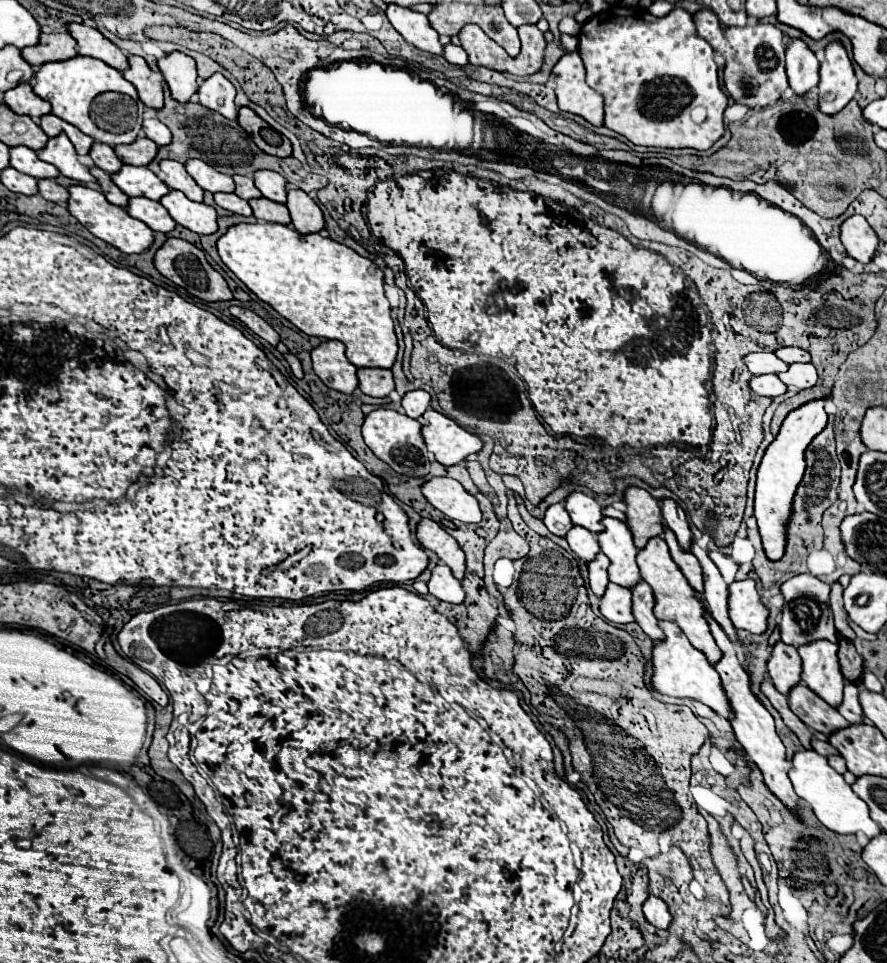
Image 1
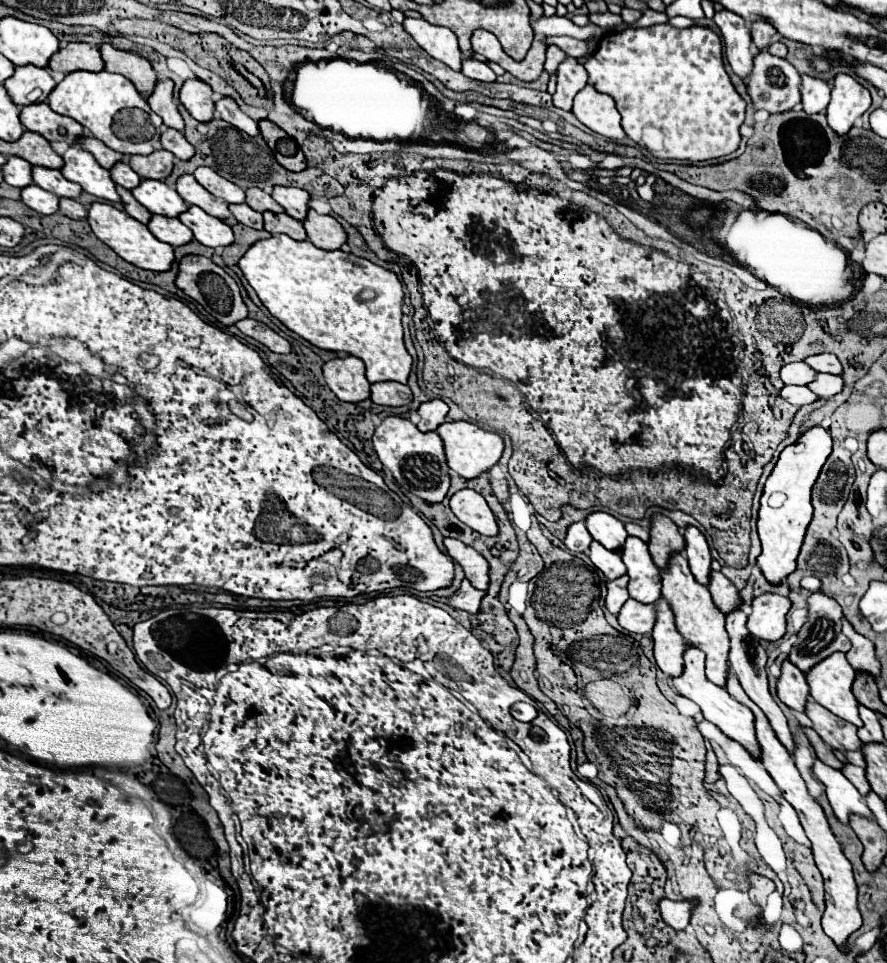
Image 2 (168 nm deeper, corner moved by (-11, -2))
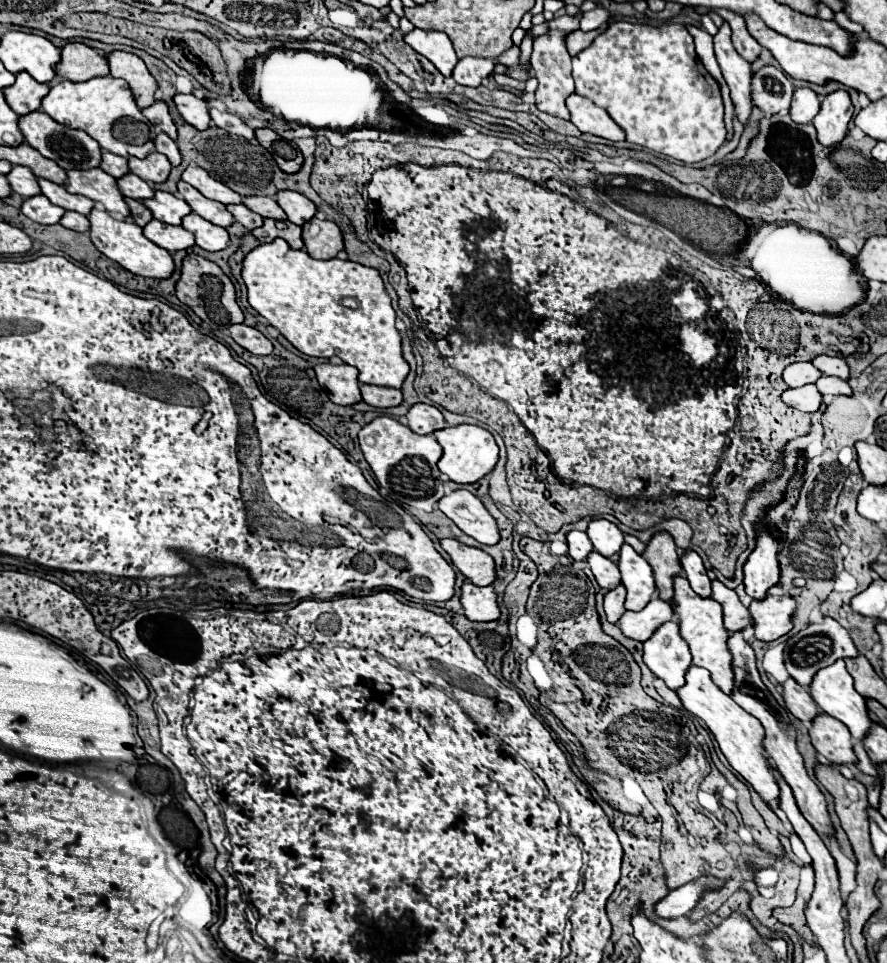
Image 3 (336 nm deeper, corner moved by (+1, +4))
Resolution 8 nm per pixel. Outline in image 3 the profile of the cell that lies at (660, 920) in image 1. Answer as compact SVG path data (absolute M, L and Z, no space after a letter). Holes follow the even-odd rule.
M702 876L698 880L692 880L680 888L670 890L666 898L662 898L656 904L656 914L662 918L678 918L694 910L694 906L700 902L704 892L714 892L724 886L722 880L714 876Z

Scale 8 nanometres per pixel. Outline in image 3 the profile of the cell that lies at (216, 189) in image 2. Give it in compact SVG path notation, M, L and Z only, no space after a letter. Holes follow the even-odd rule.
M190 164L190 166L184 170L182 180L188 182L190 186L194 186L194 188L196 188L200 194L204 194L206 198L216 200L216 202L220 202L220 204L224 204L224 206L228 206L228 204L240 204L240 202L242 202L242 196L240 196L240 194L236 194L234 190L230 190L230 188L224 186L222 182L214 180L214 178L212 178L206 170L202 170L200 166Z

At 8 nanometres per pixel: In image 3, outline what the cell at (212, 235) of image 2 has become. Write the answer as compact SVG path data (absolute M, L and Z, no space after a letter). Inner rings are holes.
M194 212L184 218L182 226L196 236L196 244L198 244L202 250L218 252L218 250L224 250L224 248L230 244L230 236L228 236L228 232L226 232L224 228L214 226L212 222L200 218L200 216L194 214Z

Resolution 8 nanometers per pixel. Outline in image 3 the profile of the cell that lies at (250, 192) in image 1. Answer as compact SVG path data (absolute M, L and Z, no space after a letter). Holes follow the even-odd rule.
M250 196L250 198L244 198L244 206L248 206L250 210L254 210L256 214L260 214L262 218L286 220L284 210L278 206L278 202L276 202L274 198L266 198L266 196Z

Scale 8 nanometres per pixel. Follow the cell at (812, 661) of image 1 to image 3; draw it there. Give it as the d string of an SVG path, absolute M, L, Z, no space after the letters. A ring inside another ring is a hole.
M838 660L836 664L828 666L828 668L822 668L812 684L810 684L810 694L812 698L816 700L816 704L830 716L834 716L836 720L844 722L852 734L852 738L856 740L862 740L866 738L866 730L870 730L870 716L868 716L868 708L866 708L866 698L860 696L856 690L854 690L854 680L852 676L848 674L846 670L846 664L842 660Z

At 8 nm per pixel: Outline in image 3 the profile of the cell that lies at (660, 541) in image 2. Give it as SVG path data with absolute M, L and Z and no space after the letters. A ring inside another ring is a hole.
M658 532L650 540L650 544L644 550L644 560L652 566L656 586L660 590L660 598L670 604L670 598L674 598L674 578L678 574L684 576L682 564L676 554L676 544L668 532Z

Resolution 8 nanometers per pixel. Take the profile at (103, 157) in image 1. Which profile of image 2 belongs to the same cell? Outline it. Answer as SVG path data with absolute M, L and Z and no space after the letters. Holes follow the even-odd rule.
M126 162L116 164L116 166L110 170L110 174L112 174L112 180L114 180L116 184L120 184L120 186L124 186L124 188L128 188L128 190L136 188L138 182L140 182L140 176L134 174L134 170L132 170Z

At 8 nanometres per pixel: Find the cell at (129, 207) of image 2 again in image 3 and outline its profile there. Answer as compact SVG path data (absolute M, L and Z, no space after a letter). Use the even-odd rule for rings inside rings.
M126 200L126 204L130 206L130 210L132 210L132 220L138 224L138 226L146 226L154 216L152 216L152 212L142 204L142 202L138 202L138 200Z

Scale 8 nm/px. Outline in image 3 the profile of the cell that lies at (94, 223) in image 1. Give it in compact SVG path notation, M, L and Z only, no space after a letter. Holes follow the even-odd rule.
M94 208L88 216L90 220L90 238L92 244L110 260L118 262L122 268L126 268L128 272L136 274L136 276L144 276L144 278L154 278L154 280L166 280L174 274L174 260L172 256L162 250L160 246L156 246L154 242L150 242L144 234L142 228L138 224L134 224L132 220L114 220L110 214L106 214L104 210Z

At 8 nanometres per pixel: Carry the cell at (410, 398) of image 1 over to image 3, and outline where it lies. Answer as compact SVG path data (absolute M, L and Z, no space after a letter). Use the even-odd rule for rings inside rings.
M414 404L408 410L406 418L408 418L408 426L416 434L432 434L432 432L448 426L442 412L436 406L430 406L430 404Z

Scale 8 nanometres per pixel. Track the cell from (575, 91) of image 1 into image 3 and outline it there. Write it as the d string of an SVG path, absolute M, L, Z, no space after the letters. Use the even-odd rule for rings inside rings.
M570 94L566 100L566 106L572 114L572 124L580 132L608 138L612 142L620 142L626 138L624 130L608 116L608 112L598 108L592 100L578 96L578 94Z

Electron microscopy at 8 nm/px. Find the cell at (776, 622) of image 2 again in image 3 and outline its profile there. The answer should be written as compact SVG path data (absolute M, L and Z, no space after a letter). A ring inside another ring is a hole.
M768 596L760 602L754 600L748 610L756 622L756 638L762 642L778 640L794 628L792 616L796 612L796 602L788 596Z

